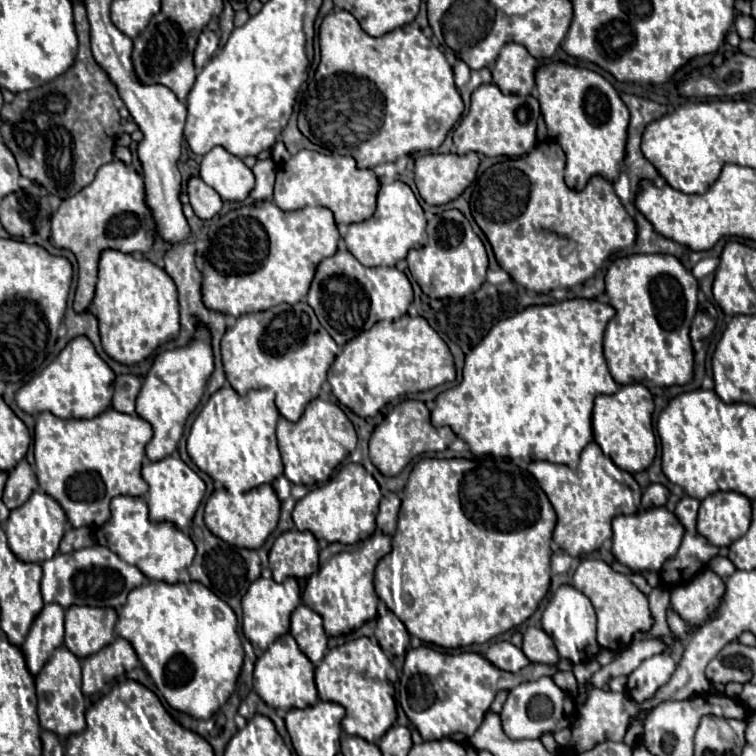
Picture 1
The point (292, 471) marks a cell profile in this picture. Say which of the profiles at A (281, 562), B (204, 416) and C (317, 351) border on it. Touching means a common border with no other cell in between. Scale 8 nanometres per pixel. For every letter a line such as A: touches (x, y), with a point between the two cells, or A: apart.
A: apart
B: touches (278, 446)
C: touches (303, 411)

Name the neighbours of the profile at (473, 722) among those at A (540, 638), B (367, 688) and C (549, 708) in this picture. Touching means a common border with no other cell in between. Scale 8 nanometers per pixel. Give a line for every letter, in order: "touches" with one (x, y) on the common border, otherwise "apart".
A: touches (543, 663)
B: touches (396, 688)
C: touches (529, 681)

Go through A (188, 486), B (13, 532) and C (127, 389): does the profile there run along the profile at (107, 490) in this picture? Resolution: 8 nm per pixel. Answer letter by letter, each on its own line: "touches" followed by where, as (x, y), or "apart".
A: touches (144, 479)
B: touches (57, 502)
C: touches (122, 411)

